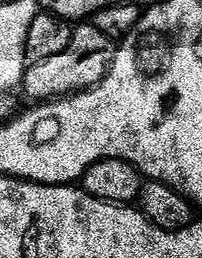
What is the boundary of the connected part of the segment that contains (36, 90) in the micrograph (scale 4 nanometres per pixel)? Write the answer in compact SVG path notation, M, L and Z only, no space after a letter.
M93 23L76 24L74 30L75 34L69 43L69 47L65 47L65 51L61 51L61 55L53 55L53 59L45 59L36 65L28 64L23 75L21 89L22 92L25 91L32 97L32 102L58 101L59 98L70 97L73 93L84 93L86 89L101 84L107 77L107 73L111 70L111 62L115 60L116 42L110 37L101 35L101 31L97 31L97 27Z

